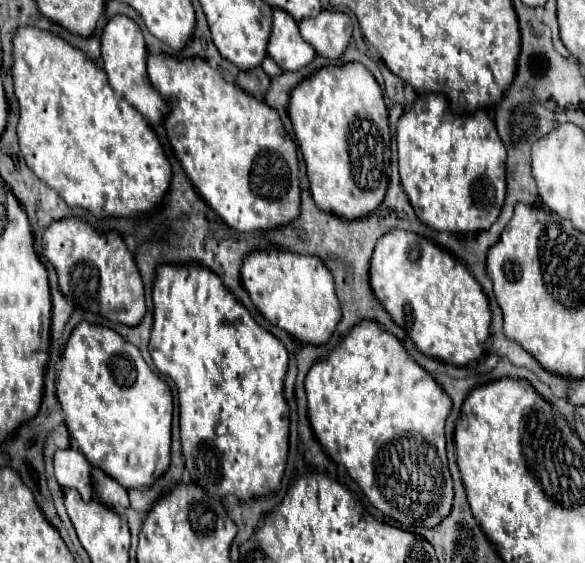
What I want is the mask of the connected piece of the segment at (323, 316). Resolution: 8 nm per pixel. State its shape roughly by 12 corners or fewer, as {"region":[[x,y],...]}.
{"region":[[254,250],[242,284],[262,316],[302,344],[342,318],[316,256]]}

